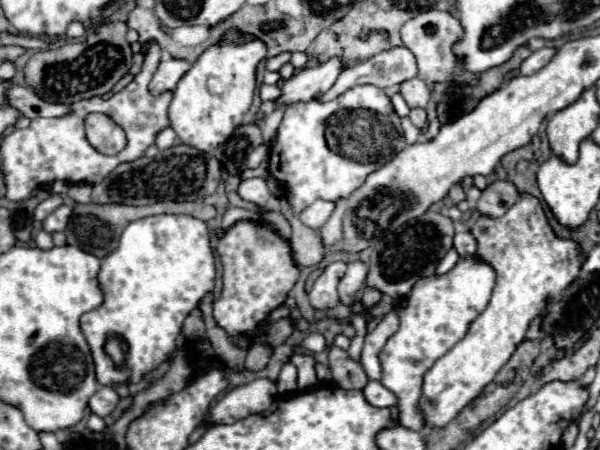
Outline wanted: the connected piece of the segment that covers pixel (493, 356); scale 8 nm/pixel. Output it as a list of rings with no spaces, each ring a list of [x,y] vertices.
[[[521,193],[519,201],[503,215],[503,217],[487,217],[481,215],[475,225],[471,227],[471,233],[479,241],[477,255],[487,261],[497,271],[497,283],[491,295],[491,301],[487,309],[469,325],[467,335],[441,359],[435,361],[435,365],[425,373],[423,379],[423,395],[419,401],[419,409],[425,415],[425,429],[443,427],[451,419],[457,417],[457,413],[471,403],[487,383],[491,383],[497,375],[497,371],[509,361],[517,345],[523,341],[529,323],[545,311],[545,307],[579,275],[583,265],[583,249],[573,239],[561,239],[555,235],[555,231],[549,225],[549,219],[541,207],[541,201],[529,193]]]

